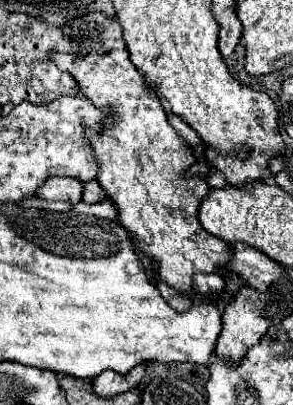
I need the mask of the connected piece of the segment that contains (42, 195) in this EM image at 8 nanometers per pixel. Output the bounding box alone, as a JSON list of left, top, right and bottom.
[34,177,82,203]

